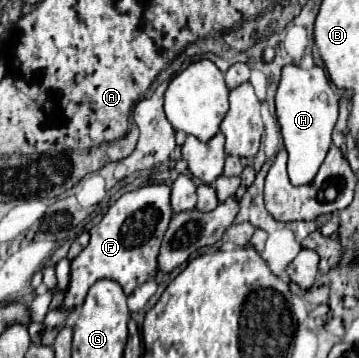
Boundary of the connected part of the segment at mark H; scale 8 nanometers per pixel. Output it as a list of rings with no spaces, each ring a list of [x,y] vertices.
[[[296,64],[282,68],[278,92],[276,92],[276,118],[288,150],[288,176],[294,186],[314,180],[324,156],[332,144],[332,128],[338,118],[338,92],[330,86],[324,70],[312,66],[304,70]]]

